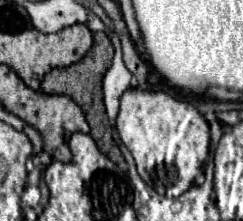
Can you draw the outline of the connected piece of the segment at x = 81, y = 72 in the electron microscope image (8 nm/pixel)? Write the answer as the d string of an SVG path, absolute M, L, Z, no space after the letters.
M96 32L94 34L94 46L92 46L92 50L80 62L76 62L72 66L50 70L44 76L44 80L40 84L40 90L44 94L64 94L64 96L70 96L72 100L76 100L76 104L80 104L80 108L84 110L84 116L86 116L86 120L90 124L90 136L96 140L100 152L104 152L112 160L118 160L120 158L120 150L118 150L118 146L112 140L112 126L110 126L106 110L104 110L102 84L100 84L104 72L108 70L108 66L112 62L112 54L114 54L114 48L112 48L110 38L104 32Z

